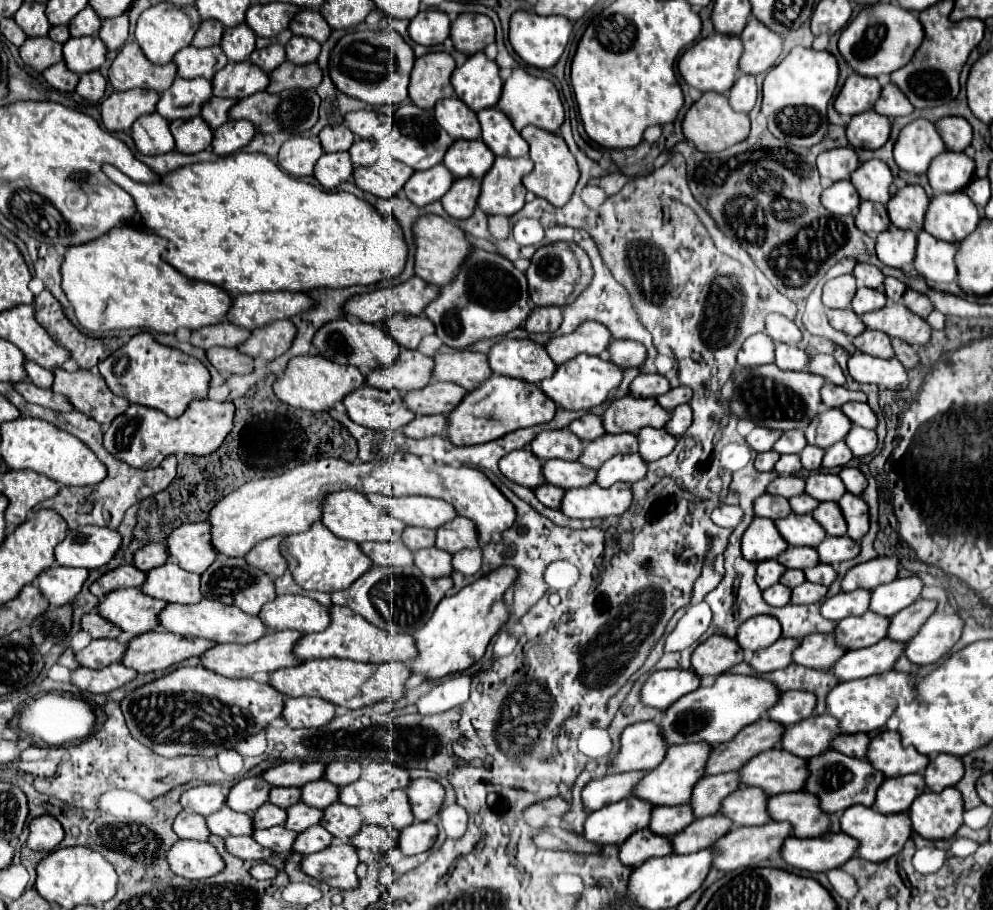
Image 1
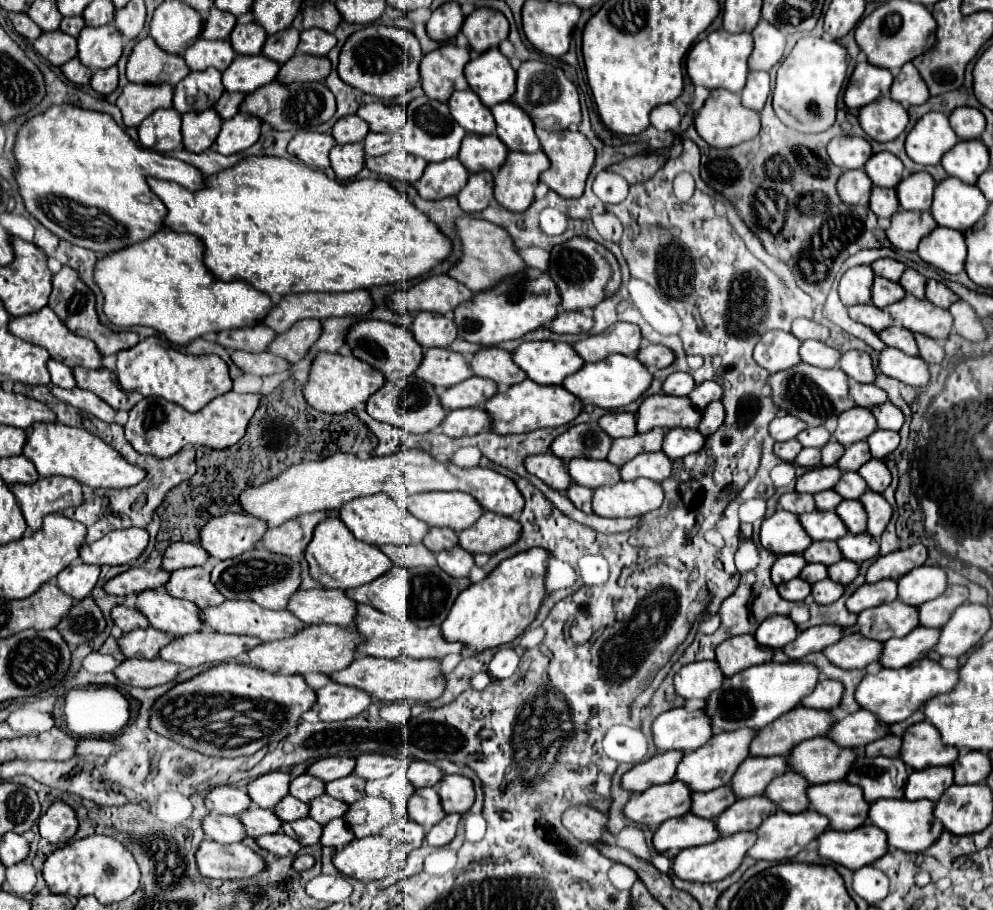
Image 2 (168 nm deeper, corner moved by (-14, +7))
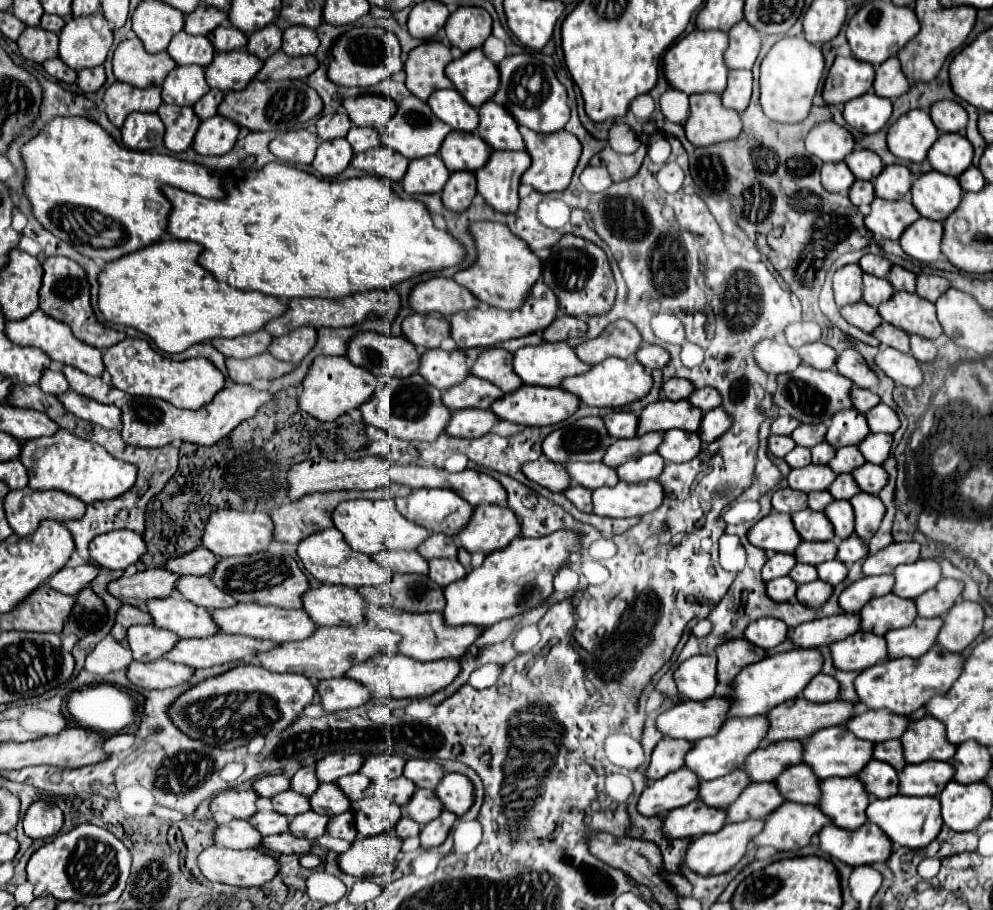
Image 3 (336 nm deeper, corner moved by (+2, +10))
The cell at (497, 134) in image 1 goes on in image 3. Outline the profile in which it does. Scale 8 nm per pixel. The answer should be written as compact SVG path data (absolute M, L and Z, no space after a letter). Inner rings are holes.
M486 101L480 107L480 125L476 133L492 149L510 149L510 151L524 149L524 141L520 137L516 121L504 107L496 105L494 101Z

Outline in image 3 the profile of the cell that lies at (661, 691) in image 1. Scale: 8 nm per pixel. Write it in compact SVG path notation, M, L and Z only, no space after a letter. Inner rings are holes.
M696 655L686 659L674 673L678 691L686 699L704 701L714 695L718 685L716 677L716 657L714 655Z

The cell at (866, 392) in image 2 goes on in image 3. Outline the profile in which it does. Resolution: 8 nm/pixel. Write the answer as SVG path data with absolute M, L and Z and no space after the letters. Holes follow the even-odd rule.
M852 387L852 403L860 413L868 413L872 407L876 407L880 403L880 397L870 389Z

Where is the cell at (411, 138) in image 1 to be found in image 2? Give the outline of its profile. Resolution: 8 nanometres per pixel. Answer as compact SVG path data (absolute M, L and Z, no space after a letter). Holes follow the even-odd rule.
M420 96L408 104L408 122L400 130L400 138L406 152L420 156L426 162L442 162L458 156L464 134L466 134L464 128L460 128L456 120L452 120L452 114L448 112L448 104L430 100L428 96Z

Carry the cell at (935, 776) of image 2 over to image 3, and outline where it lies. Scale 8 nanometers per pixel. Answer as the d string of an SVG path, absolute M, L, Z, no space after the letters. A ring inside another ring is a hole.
M926 761L916 765L906 765L900 773L900 793L926 797L940 795L944 785L952 781L954 765L948 761Z

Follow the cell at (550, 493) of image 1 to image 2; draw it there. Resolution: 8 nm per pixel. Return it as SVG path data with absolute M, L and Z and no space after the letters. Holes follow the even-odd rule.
M572 482L572 484L568 486L568 490L566 490L566 496L572 500L572 504L574 504L578 510L582 510L582 512L586 512L586 514L592 512L592 508L590 508L592 490L590 490L590 488Z

